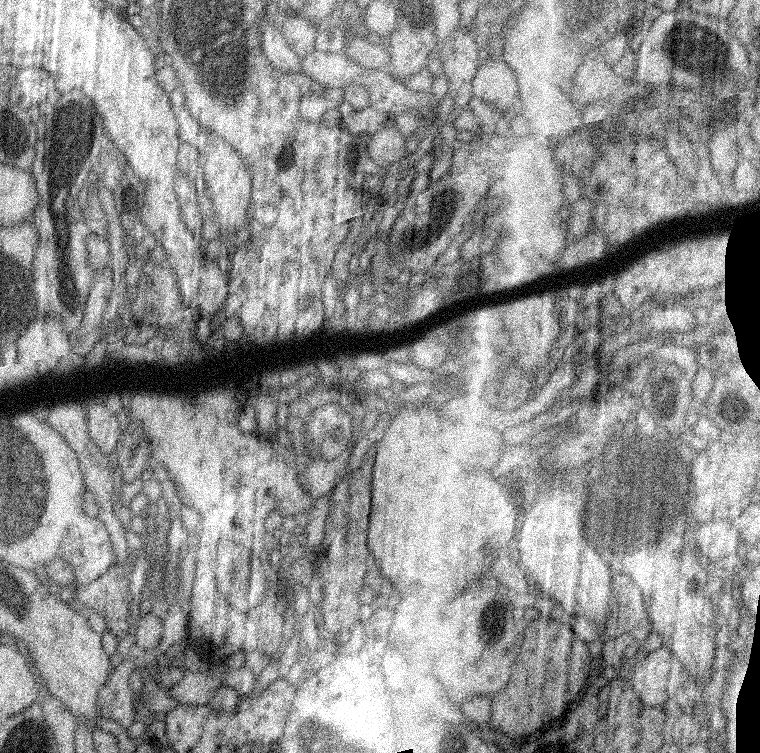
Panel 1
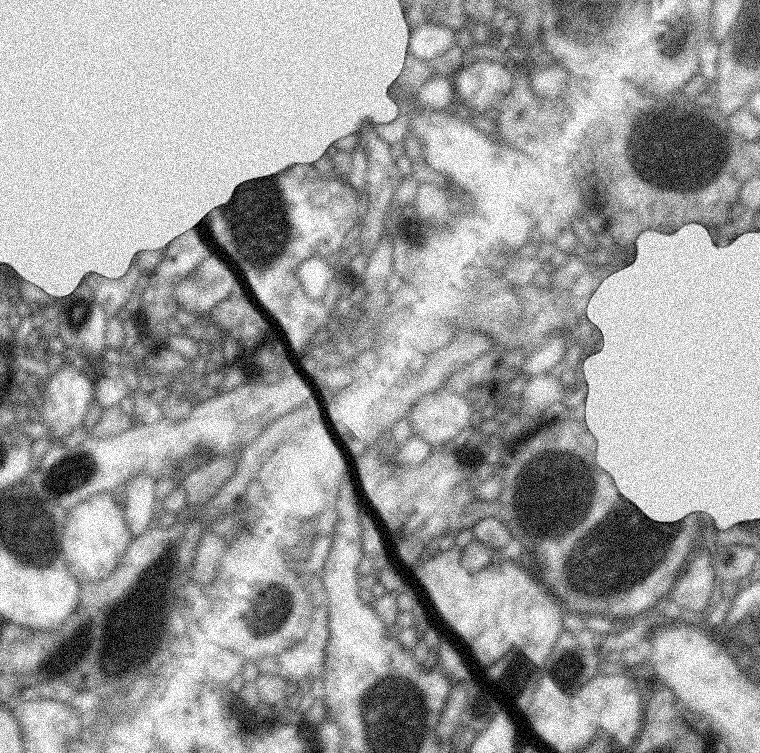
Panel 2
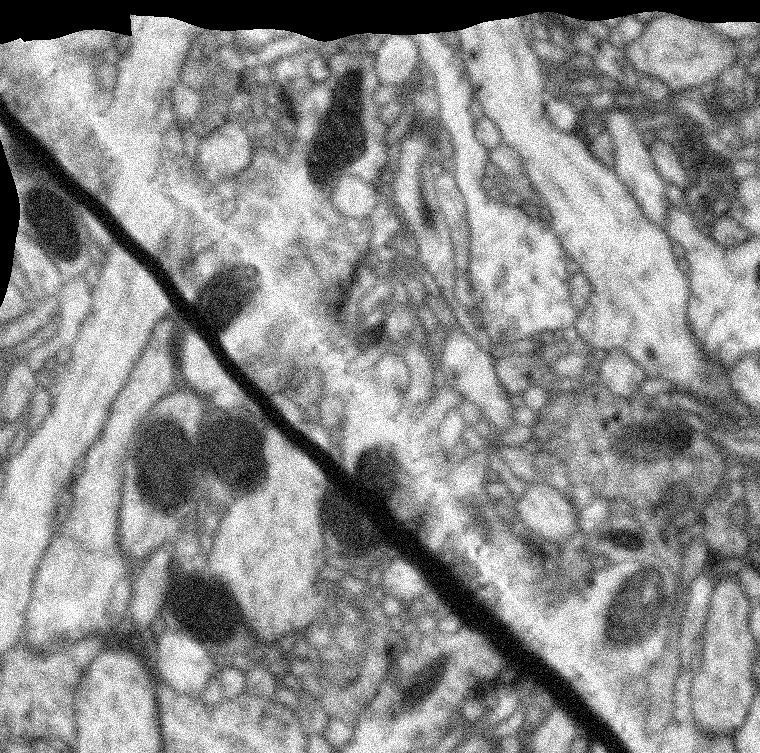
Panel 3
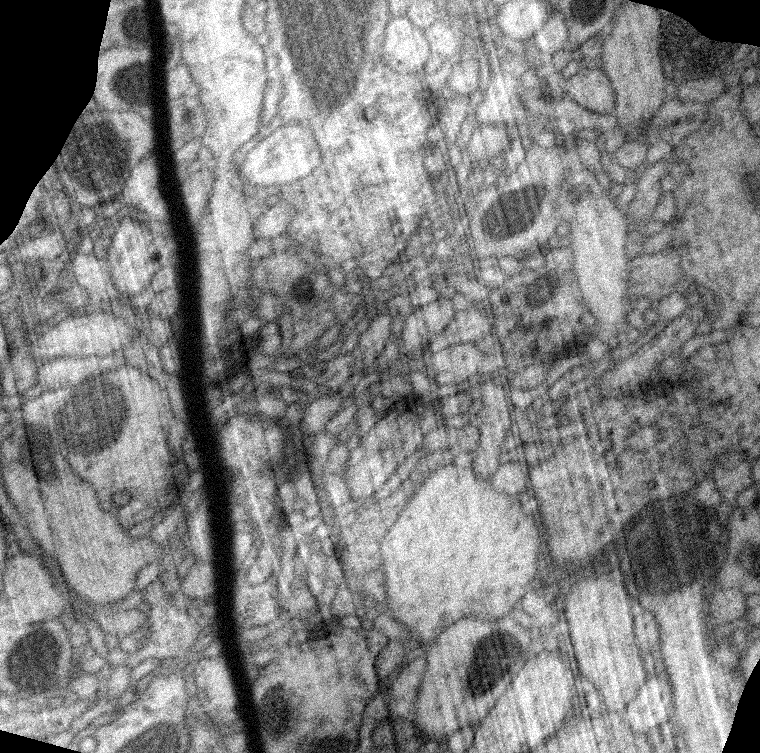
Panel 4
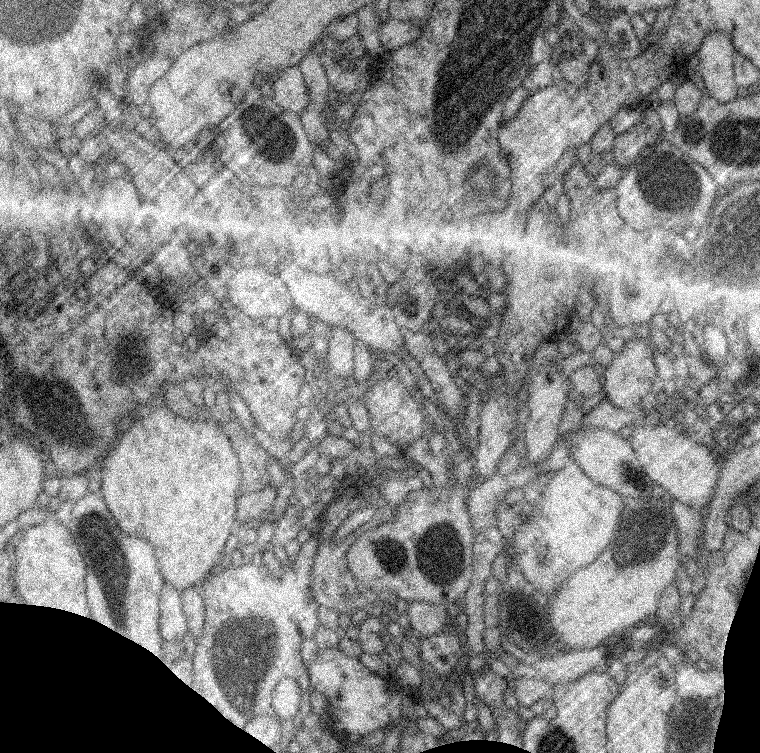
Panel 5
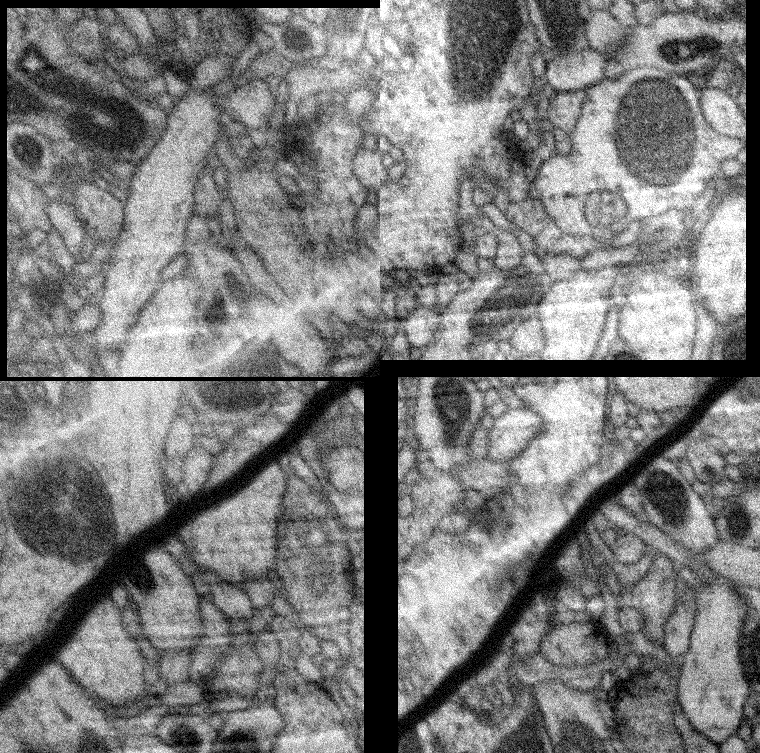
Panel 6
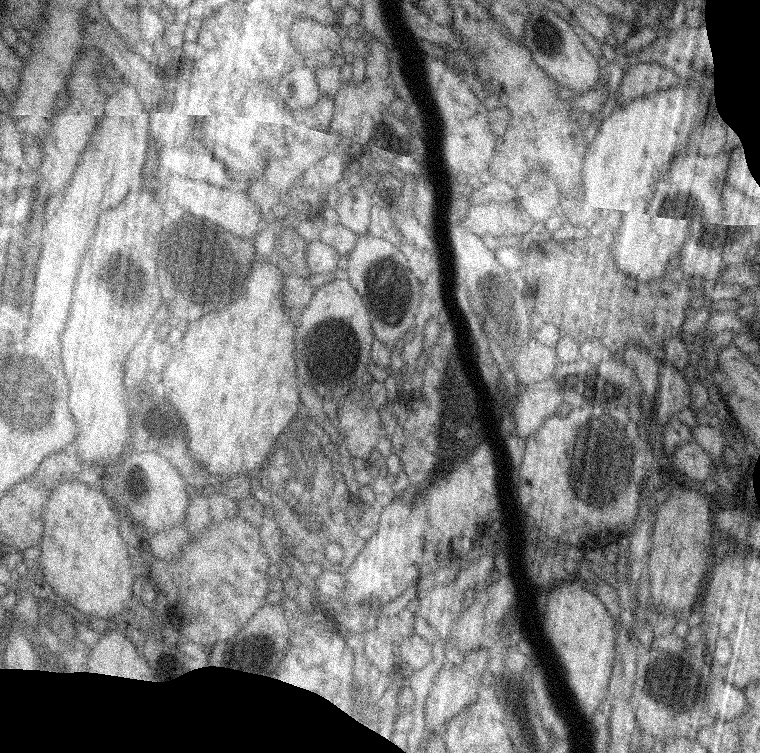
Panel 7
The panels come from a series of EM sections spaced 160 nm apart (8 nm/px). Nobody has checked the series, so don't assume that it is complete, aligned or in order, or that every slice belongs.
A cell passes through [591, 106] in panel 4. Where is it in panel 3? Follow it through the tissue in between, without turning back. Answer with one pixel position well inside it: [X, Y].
[226, 153]

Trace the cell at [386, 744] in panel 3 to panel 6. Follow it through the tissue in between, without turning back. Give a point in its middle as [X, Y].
[472, 59]

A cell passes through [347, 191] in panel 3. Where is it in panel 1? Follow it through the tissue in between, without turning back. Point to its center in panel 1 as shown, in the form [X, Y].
[386, 146]

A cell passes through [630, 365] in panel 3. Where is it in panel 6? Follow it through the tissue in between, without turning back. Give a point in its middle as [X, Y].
[653, 596]

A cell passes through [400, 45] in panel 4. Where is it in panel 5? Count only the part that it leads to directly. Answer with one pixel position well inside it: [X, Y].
[394, 35]

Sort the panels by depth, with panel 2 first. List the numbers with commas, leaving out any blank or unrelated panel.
2, 5, 4, 1, 6, 7, 3

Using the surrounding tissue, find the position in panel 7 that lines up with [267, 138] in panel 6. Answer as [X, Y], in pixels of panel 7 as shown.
[211, 21]

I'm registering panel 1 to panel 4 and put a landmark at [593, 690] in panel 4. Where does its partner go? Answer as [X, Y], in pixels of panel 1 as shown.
[591, 655]

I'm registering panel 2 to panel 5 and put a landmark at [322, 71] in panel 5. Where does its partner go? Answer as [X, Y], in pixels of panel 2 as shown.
[396, 165]

